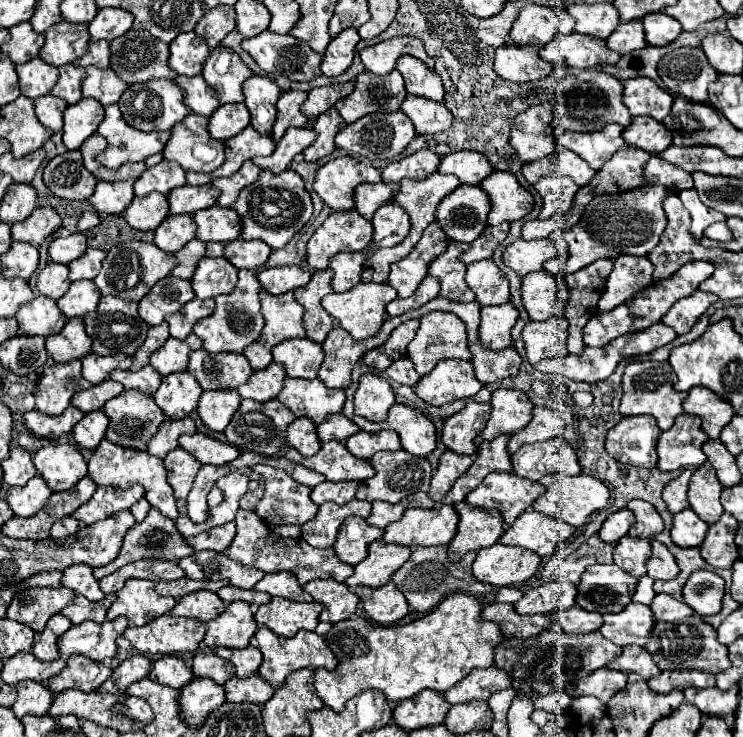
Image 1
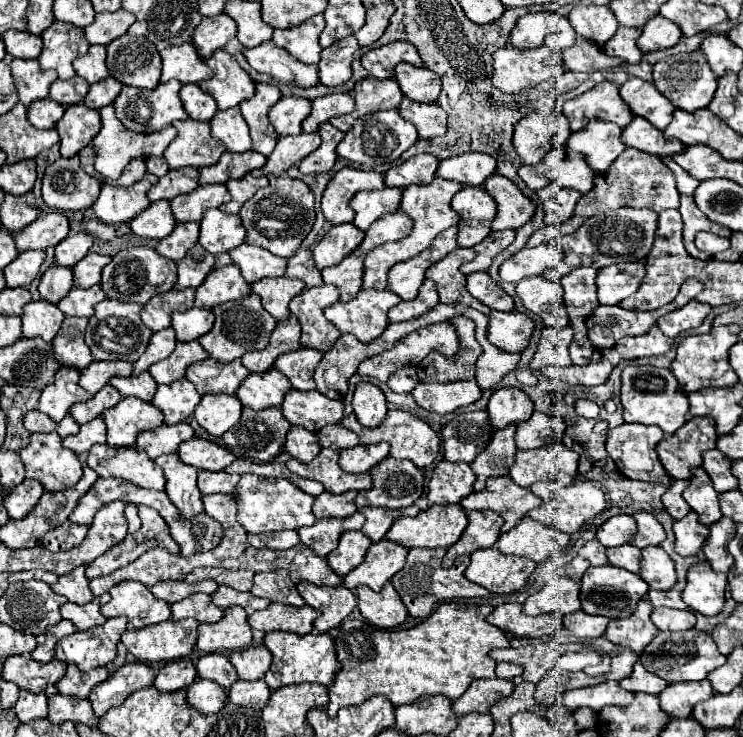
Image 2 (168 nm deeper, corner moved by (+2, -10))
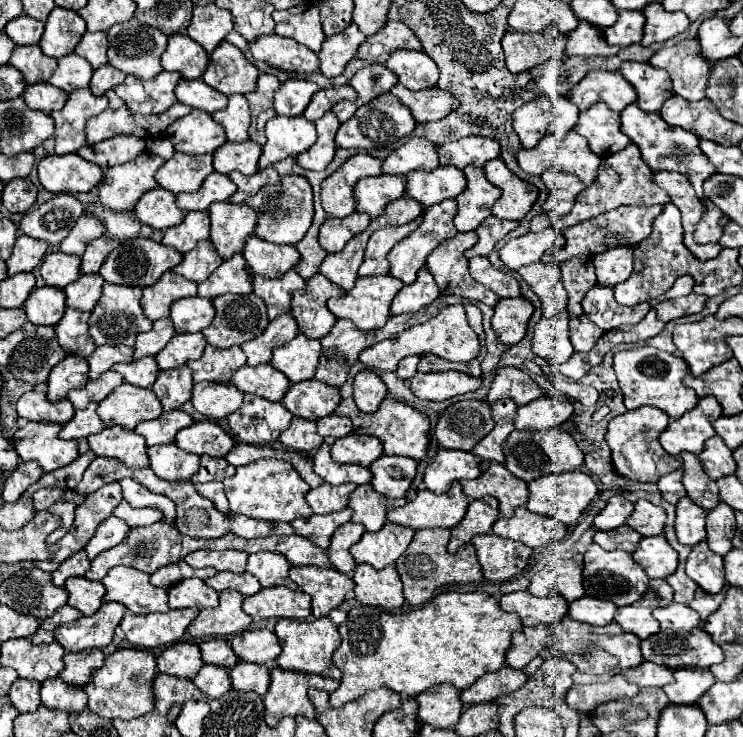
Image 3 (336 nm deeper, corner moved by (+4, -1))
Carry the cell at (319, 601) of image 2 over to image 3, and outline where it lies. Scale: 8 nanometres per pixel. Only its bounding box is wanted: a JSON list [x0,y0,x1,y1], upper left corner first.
[290,568,354,618]

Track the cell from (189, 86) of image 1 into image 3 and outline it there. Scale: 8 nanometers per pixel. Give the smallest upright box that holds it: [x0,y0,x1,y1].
[176,78,226,114]

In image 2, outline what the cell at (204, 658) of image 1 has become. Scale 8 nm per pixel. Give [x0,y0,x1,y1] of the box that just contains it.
[198,653,238,687]

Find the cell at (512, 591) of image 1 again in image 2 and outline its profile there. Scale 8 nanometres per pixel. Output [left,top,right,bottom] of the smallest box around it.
[326,603,510,717]

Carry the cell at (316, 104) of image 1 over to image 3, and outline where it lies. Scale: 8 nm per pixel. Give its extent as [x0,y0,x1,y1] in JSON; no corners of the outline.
[304,86,356,120]

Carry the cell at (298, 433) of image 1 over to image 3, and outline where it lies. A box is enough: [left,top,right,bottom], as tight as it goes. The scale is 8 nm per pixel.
[280,418,324,452]

